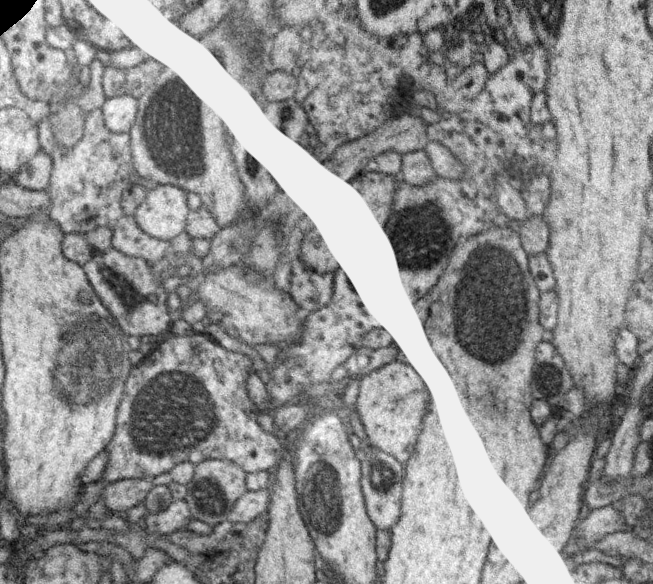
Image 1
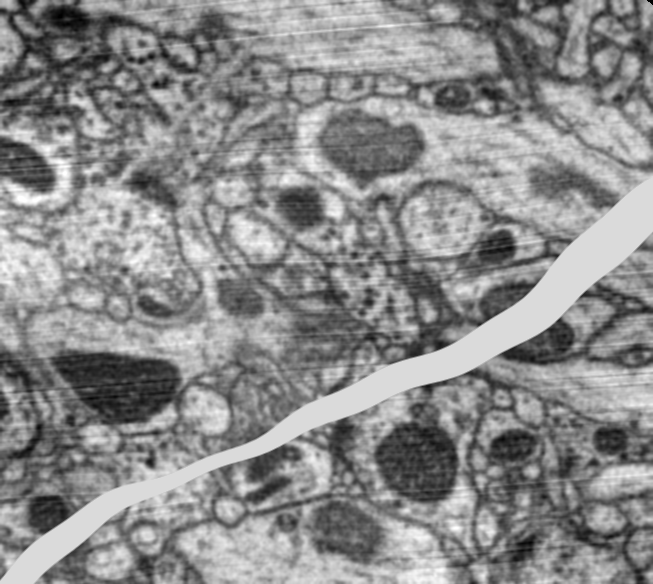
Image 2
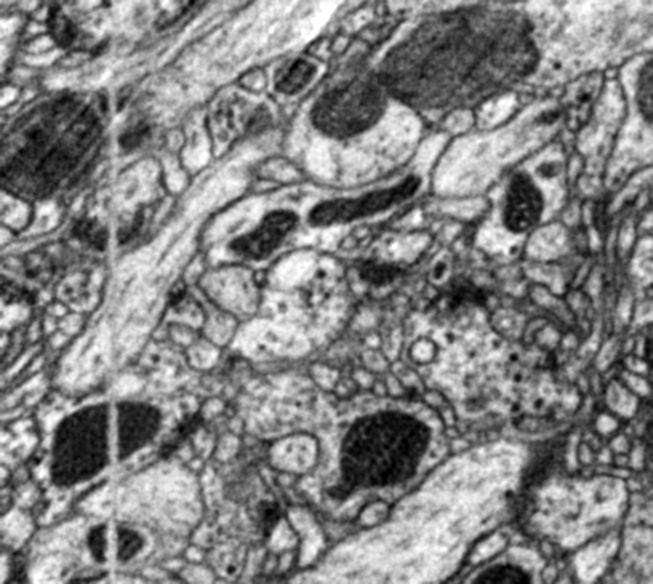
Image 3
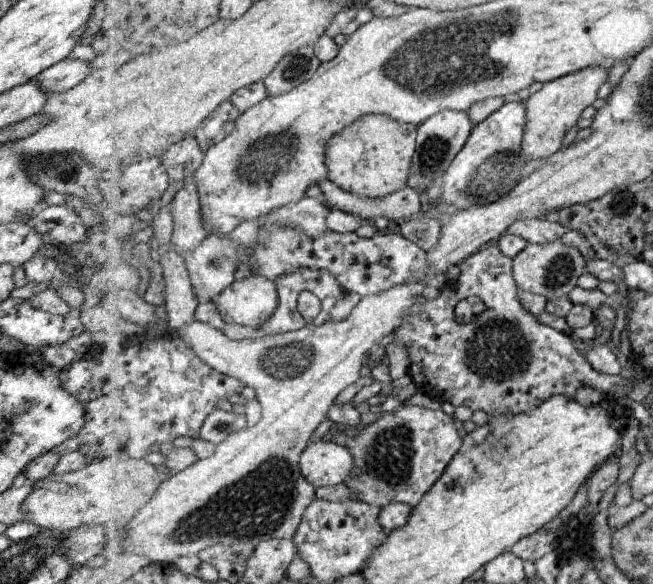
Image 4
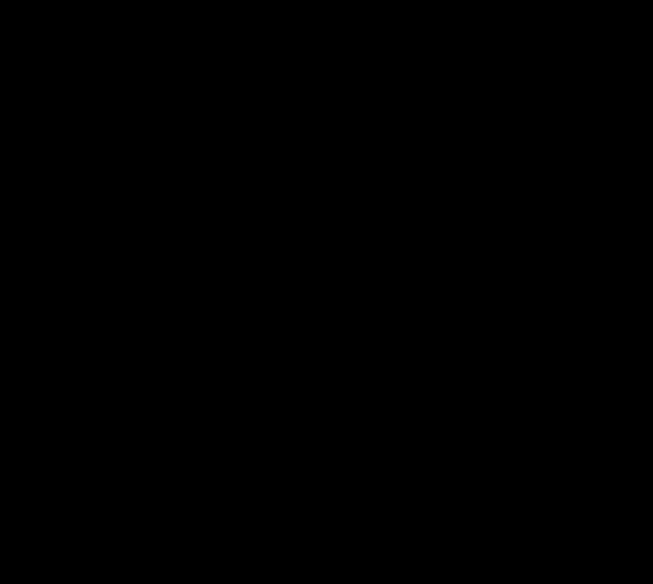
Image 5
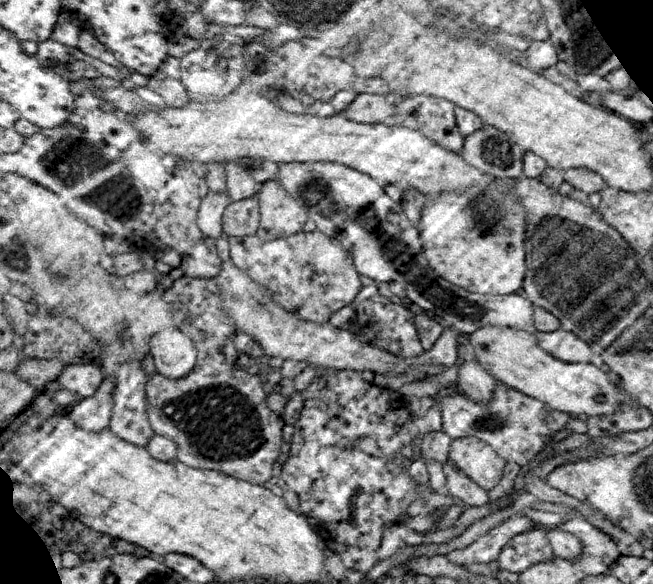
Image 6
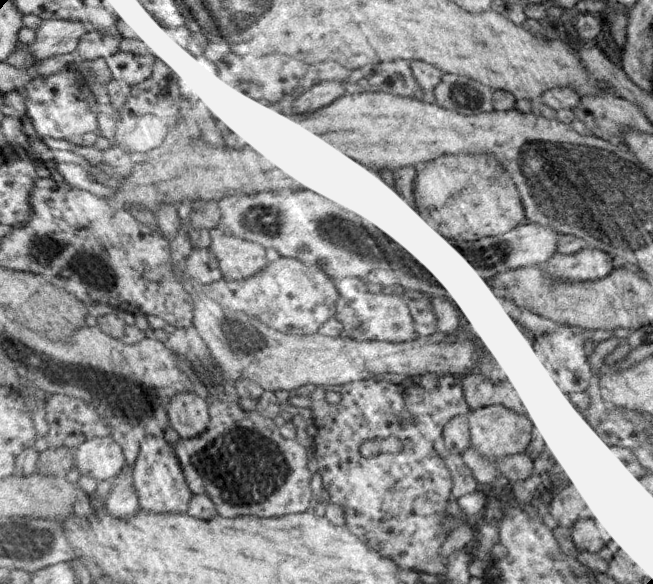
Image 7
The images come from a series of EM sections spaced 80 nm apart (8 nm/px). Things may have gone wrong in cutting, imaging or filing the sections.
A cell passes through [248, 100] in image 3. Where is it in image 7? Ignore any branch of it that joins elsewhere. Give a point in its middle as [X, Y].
[397, 79]

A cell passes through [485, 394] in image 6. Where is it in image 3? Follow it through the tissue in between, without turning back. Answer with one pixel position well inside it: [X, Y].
[470, 210]

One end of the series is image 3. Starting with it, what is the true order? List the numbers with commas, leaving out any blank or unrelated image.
3, 6, 7, 4, 2, 1

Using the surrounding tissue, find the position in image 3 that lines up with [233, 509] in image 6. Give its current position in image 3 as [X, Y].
[465, 483]

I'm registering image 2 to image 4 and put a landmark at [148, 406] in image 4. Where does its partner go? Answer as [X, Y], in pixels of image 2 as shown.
[109, 238]

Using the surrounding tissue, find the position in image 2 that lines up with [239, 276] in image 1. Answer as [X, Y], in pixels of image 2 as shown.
[279, 345]

